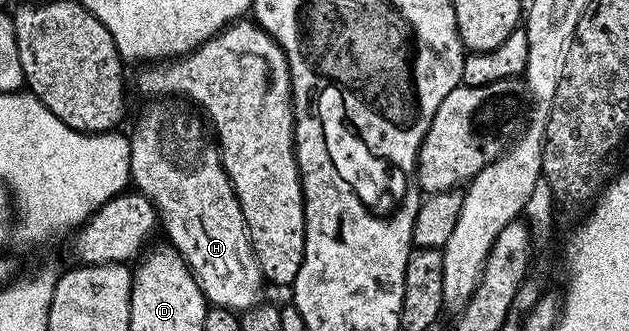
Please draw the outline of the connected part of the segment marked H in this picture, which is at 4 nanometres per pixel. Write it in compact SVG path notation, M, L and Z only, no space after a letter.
M157 99L149 103L138 115L133 133L128 134L132 184L157 210L163 229L165 225L165 233L169 236L168 244L188 263L206 302L218 309L252 309L262 300L263 278L249 238L247 223L243 219L243 207L239 207L239 199L221 162L221 150L211 136L206 122L192 108L184 109L173 101L176 100Z

